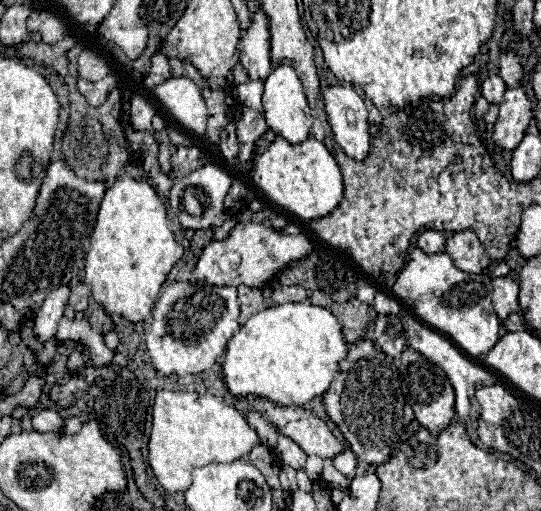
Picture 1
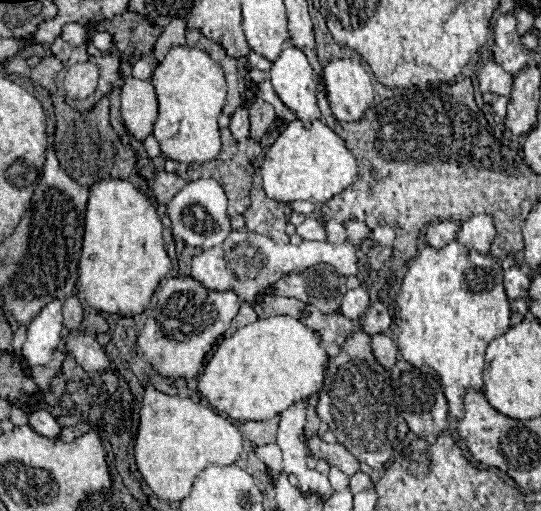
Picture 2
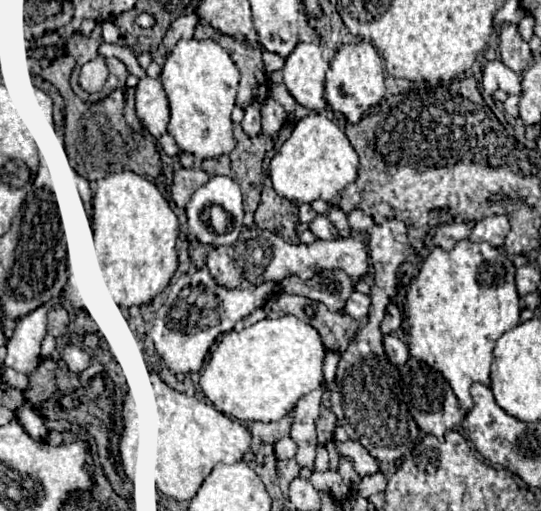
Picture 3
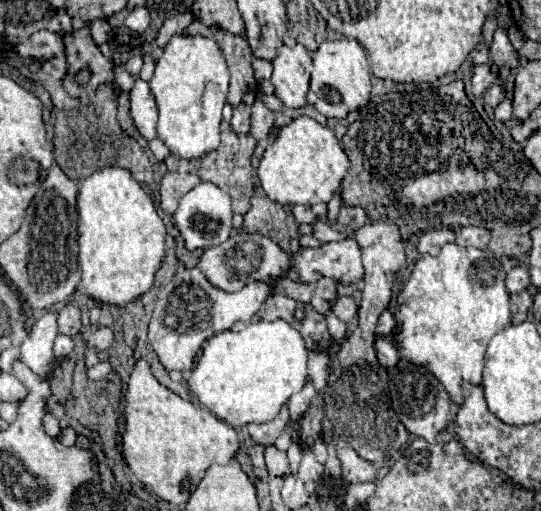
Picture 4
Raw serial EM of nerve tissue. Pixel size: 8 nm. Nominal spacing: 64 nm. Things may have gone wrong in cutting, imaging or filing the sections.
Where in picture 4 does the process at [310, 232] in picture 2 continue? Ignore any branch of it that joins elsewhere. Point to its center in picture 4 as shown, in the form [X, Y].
[322, 232]

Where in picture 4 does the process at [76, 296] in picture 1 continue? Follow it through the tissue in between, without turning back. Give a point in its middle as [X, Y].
[70, 318]

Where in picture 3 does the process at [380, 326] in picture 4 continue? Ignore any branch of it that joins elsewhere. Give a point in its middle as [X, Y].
[392, 319]

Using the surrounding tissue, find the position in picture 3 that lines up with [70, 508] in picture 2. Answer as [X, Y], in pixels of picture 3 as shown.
[57, 510]

